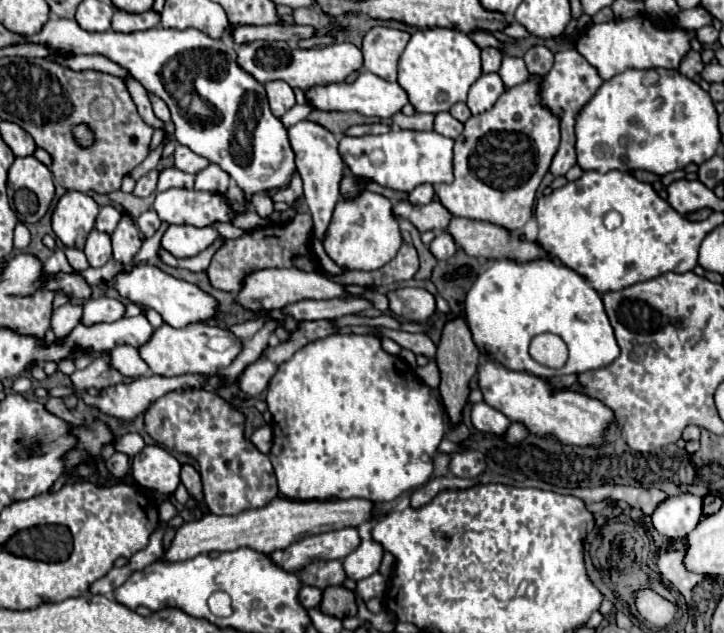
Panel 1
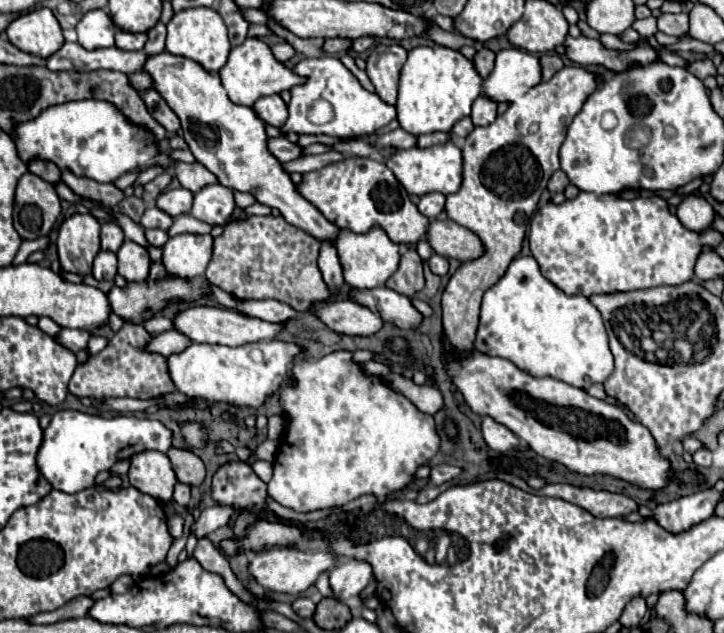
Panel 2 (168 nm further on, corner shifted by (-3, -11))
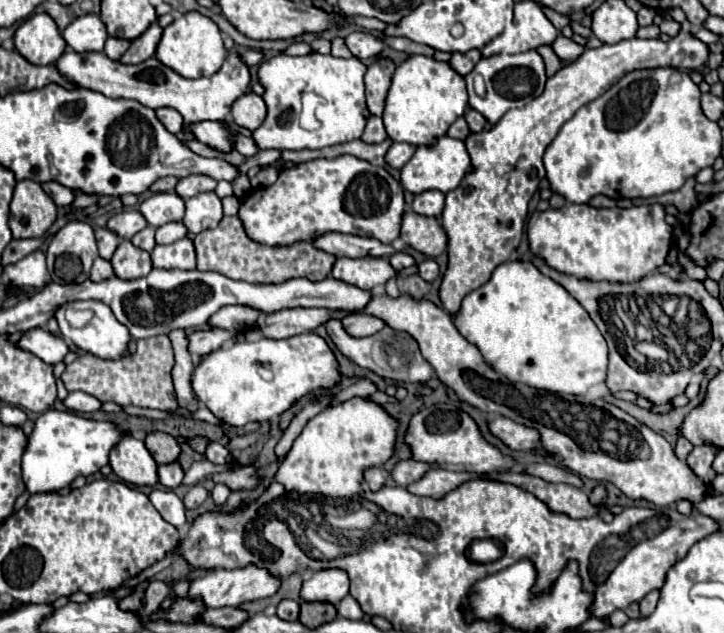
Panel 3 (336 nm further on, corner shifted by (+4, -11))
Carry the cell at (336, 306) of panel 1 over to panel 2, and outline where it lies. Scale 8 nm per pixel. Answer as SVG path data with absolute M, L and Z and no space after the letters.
M238 301L236 307L240 313L248 317L256 317L268 323L288 323L298 319L298 311L292 311L286 303L276 303L276 301Z

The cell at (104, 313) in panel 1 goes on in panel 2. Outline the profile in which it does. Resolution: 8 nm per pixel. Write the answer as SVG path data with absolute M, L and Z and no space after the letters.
M62 329L62 333L60 333L60 337L58 337L58 341L60 341L60 345L64 345L64 347L68 347L68 349L72 349L74 353L76 351L80 351L80 349L84 349L86 345L88 345L88 341L90 341L90 331L76 331L76 329Z

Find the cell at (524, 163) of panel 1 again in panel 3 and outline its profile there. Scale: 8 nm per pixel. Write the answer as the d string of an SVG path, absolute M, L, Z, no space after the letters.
M683 21L681 31L669 41L633 37L615 45L587 49L577 61L567 63L549 77L545 91L539 97L531 99L521 109L511 109L489 131L471 133L465 143L471 155L473 173L465 175L461 185L447 193L441 215L449 253L449 267L439 291L443 307L449 313L459 311L461 299L485 285L491 279L493 269L511 259L511 253L517 249L523 235L529 199L537 191L539 181L545 177L541 161L543 151L555 139L561 125L571 119L579 107L603 95L623 75L635 69L673 67L697 71L707 63L707 57L707 43L693 37L689 21Z

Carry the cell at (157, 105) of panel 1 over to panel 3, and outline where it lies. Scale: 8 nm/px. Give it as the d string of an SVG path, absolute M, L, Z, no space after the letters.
M169 107L157 109L157 117L159 117L159 121L167 127L169 133L179 133L179 131L183 129L183 119L181 119L181 115L179 115L177 111L169 109Z

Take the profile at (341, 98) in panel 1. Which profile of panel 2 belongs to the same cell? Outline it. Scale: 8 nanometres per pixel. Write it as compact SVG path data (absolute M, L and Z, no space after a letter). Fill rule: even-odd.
M316 57L316 59L304 59L300 61L294 71L302 77L306 77L306 85L292 87L292 99L288 103L288 121L282 127L284 131L298 131L298 133L326 133L326 135L336 135L336 137L354 137L354 135L372 135L378 129L386 127L392 119L396 119L396 107L384 103L376 93L366 91L360 81L340 63L340 59L334 57ZM316 101L328 101L332 105L334 119L316 125L308 119L308 109Z

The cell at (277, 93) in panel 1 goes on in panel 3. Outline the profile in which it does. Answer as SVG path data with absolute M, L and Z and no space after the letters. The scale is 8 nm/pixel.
M245 93L231 105L231 115L235 125L249 131L255 131L263 123L265 113L267 113L267 107L263 99L255 93Z

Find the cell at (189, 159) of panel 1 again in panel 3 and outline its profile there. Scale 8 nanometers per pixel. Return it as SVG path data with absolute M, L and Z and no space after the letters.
M189 175L185 179L181 179L175 187L175 193L181 197L181 199L191 199L193 195L199 195L199 193L205 193L205 191L213 191L217 187L217 181L215 179L209 179L207 175Z

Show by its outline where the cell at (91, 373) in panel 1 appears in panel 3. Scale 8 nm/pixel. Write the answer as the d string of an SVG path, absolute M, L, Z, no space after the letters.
M157 335L149 339L139 339L135 355L125 355L119 361L103 361L89 353L81 353L71 365L65 367L61 381L65 383L67 391L83 391L97 397L99 401L113 401L121 407L135 405L159 411L175 411L179 405L171 379L173 365L175 357L169 337Z

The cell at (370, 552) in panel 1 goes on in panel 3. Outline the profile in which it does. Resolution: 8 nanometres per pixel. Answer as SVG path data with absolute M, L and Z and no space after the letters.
M323 569L313 573L311 579L303 581L301 599L307 603L327 601L337 605L349 593L349 577L341 569Z

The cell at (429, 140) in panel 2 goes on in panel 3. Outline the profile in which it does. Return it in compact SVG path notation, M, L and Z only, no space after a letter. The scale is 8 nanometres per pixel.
M391 143L389 151L385 153L385 161L393 169L401 169L415 153L415 147L409 143Z

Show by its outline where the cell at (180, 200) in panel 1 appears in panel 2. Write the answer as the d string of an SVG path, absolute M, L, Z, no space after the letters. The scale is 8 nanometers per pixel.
M150 207L146 209L146 213L142 215L142 225L144 227L158 227L162 231L168 231L174 223L174 217L170 217L166 211L160 211L158 207Z

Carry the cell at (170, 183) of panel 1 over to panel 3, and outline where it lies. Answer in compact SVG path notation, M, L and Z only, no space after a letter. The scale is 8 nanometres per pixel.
M155 193L139 205L139 213L151 227L161 227L171 221L181 221L185 203L177 193Z

